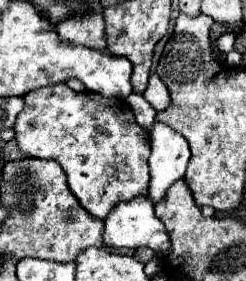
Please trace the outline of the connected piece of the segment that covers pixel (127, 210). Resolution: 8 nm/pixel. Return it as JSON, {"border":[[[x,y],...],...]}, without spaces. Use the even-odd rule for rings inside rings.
{"border":[[[140,194],[128,202],[120,202],[118,206],[114,206],[110,210],[110,214],[104,218],[102,240],[104,240],[106,248],[150,248],[160,258],[168,256],[172,250],[170,236],[168,236],[164,224],[156,218],[154,202],[148,194]]]}

